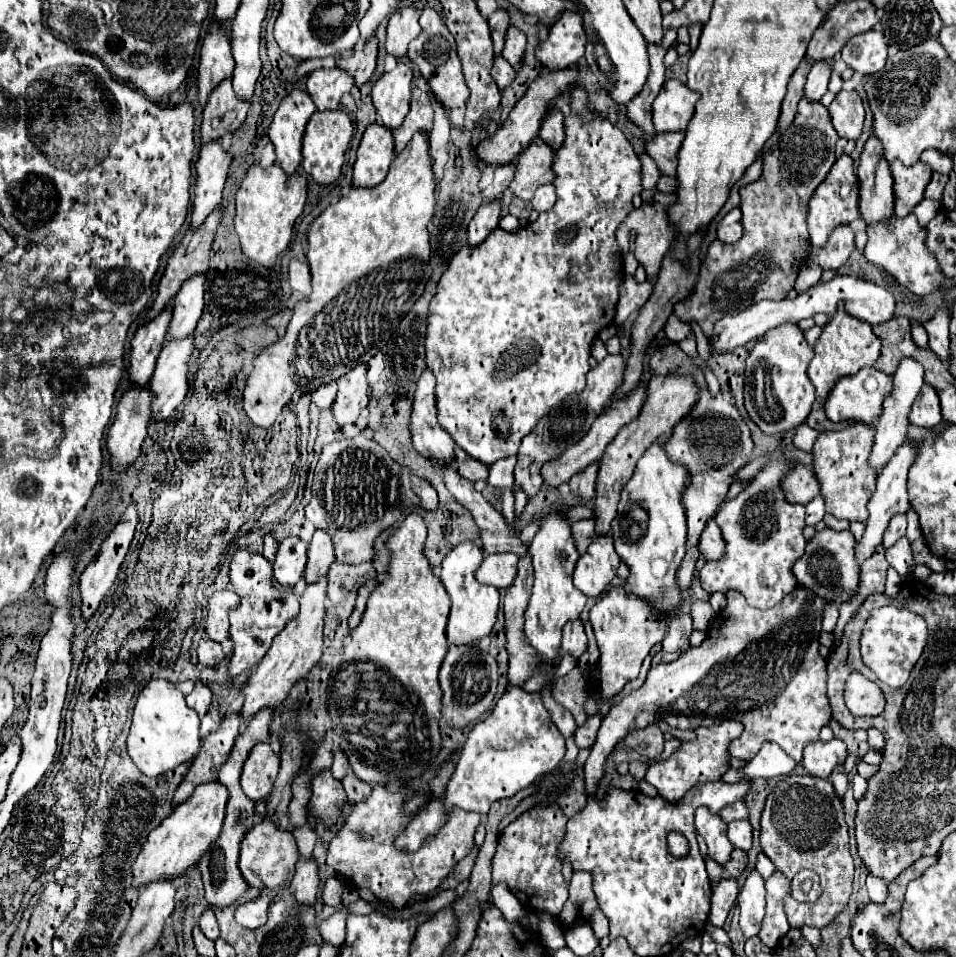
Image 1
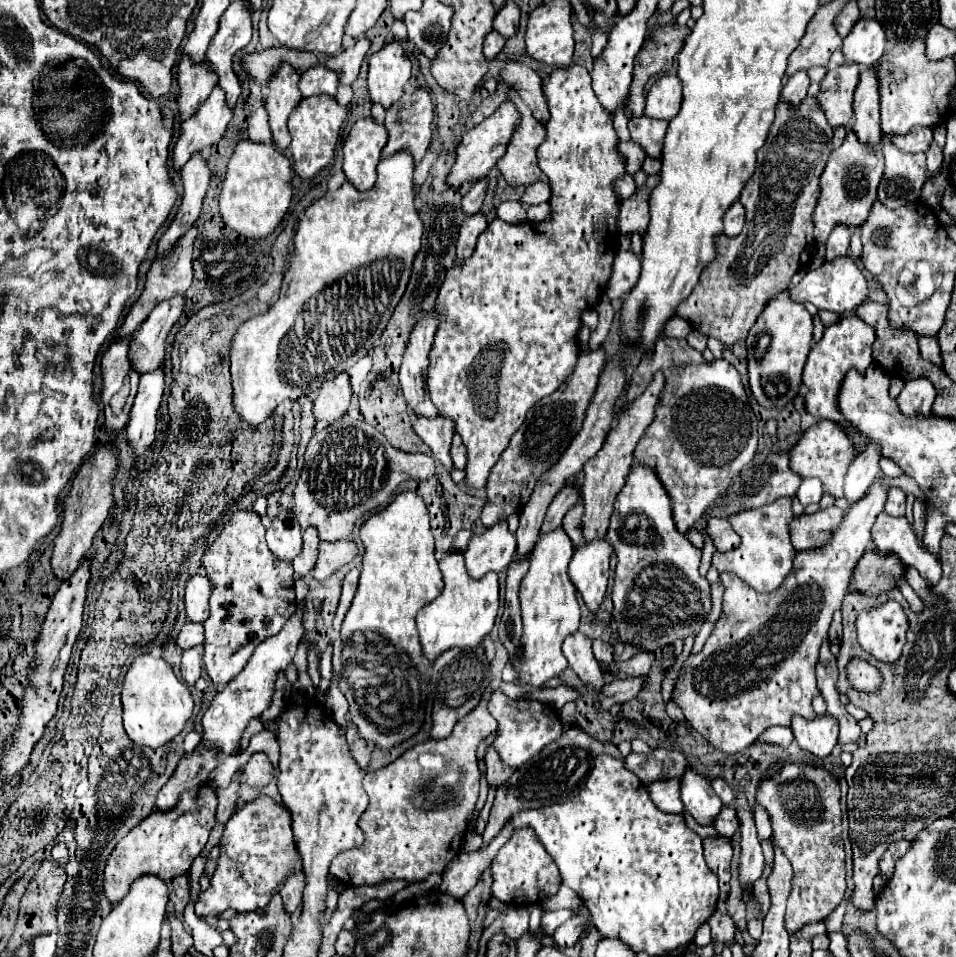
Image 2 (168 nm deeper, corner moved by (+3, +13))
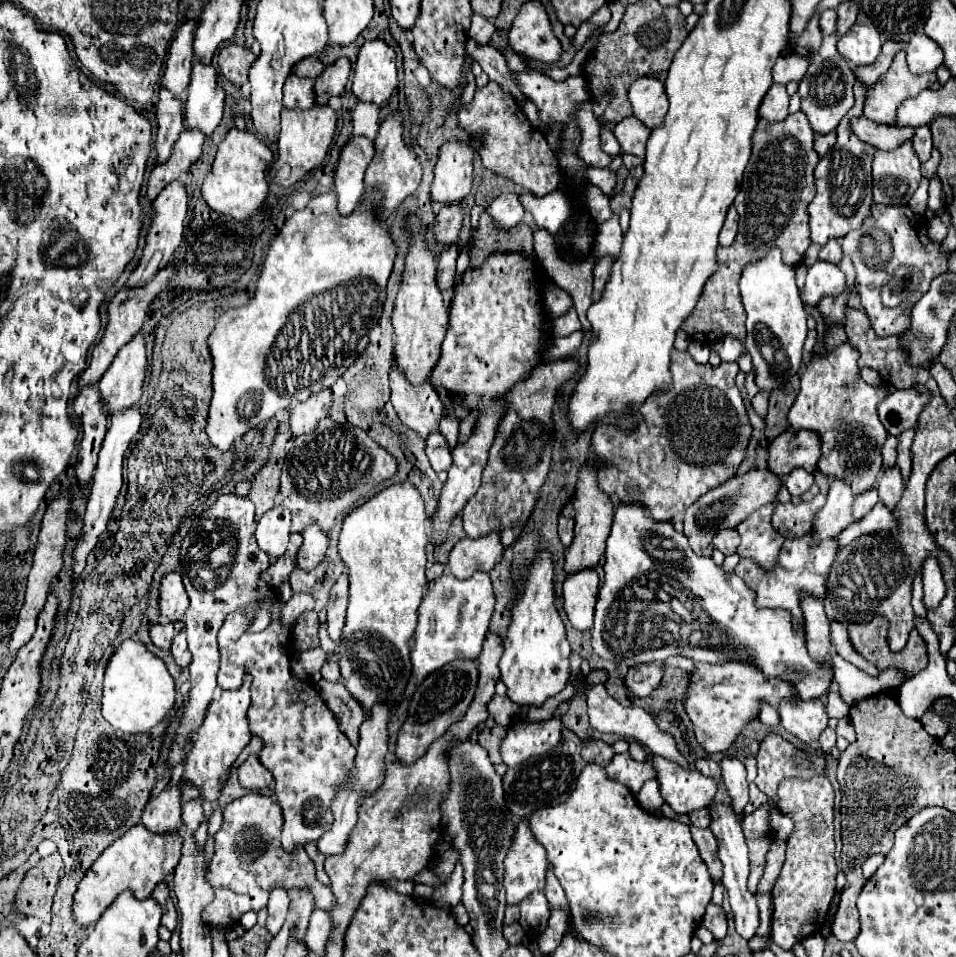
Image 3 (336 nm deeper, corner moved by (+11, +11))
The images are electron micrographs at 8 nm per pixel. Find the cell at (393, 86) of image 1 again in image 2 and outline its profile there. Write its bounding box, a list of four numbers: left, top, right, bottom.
[368,42,412,110]

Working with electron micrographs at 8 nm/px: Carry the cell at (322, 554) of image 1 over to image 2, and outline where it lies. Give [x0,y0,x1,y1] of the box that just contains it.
[292,526,318,580]

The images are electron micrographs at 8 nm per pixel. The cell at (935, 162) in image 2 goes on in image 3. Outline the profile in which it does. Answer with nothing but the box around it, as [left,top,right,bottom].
[912,126,932,162]

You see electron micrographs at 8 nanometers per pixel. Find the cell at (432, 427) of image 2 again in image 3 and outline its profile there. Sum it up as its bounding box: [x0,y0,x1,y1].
[390,360,444,440]

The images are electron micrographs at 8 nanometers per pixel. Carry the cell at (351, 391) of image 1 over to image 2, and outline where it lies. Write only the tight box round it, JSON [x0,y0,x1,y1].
[314,372,352,422]

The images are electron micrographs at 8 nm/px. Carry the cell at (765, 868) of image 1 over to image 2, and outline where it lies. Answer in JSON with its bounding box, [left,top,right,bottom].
[754,804,772,842]

